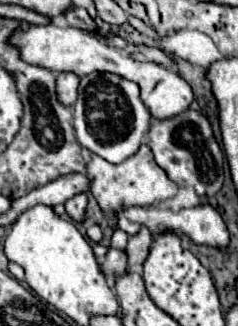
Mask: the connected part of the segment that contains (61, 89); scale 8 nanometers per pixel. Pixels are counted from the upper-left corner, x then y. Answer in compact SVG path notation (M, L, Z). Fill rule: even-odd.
M66 72L56 74L56 94L64 106L72 106L76 102L78 84L80 84L80 78L76 74L66 74Z

